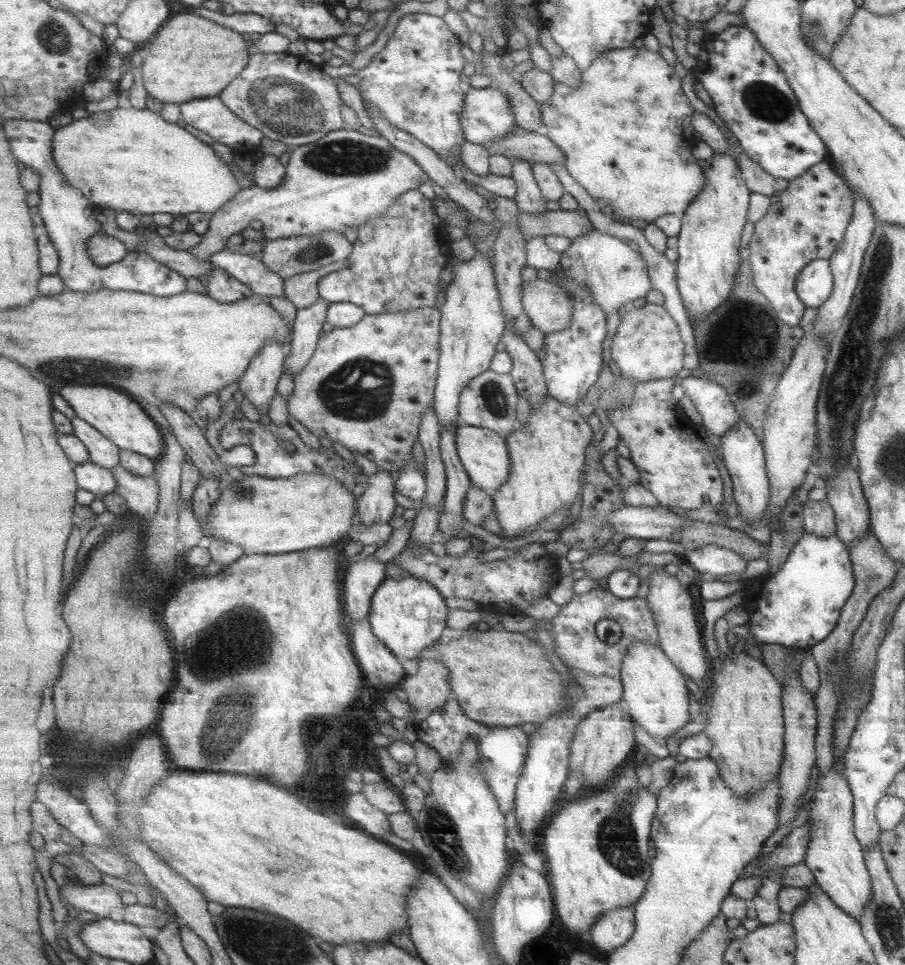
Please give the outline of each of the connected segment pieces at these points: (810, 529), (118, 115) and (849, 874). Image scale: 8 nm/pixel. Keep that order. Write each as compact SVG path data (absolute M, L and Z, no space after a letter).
M827 499L806 501L802 516L804 532L822 537L836 535L835 512Z
M116 108L90 114L87 118L57 129L55 155L74 188L84 191L98 206L117 212L130 211L137 215L212 212L215 215L243 190L238 176L220 156L219 149L202 142L196 134L186 130L184 124L180 126L168 122L162 114L148 108Z
M833 768L819 777L818 784L808 802L811 839L804 863L812 870L817 885L830 900L859 921L872 896L872 877L865 863L865 852L854 834L853 794L845 775Z

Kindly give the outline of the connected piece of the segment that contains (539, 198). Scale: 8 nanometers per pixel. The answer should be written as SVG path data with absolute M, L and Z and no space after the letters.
M516 159L514 180L518 182L519 194L516 200L523 212L540 216L549 210L548 200L542 192L534 170L534 163L528 160Z

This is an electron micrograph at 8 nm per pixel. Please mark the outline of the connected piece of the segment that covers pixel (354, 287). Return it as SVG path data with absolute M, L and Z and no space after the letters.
M410 190L398 198L393 208L383 216L371 220L358 228L358 242L354 261L346 268L324 277L320 283L321 296L331 303L353 302L362 306L367 314L394 314L418 310L426 306L441 305L441 276L452 262L454 241L448 236L448 224L439 213L433 200L426 198L420 190Z

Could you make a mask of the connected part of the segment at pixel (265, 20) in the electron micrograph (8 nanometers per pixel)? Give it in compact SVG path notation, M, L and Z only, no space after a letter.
M204 7L194 8L194 12L210 18L210 20L222 22L224 26L232 26L234 30L244 34L246 32L252 34L258 32L263 35L268 34L268 32L274 32L278 28L278 23L273 18L261 15L260 13L235 12L233 15L226 15Z

